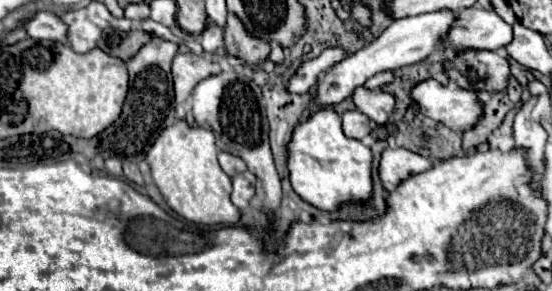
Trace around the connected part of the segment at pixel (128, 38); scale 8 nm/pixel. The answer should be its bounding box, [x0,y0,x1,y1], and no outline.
[97,28,151,62]

